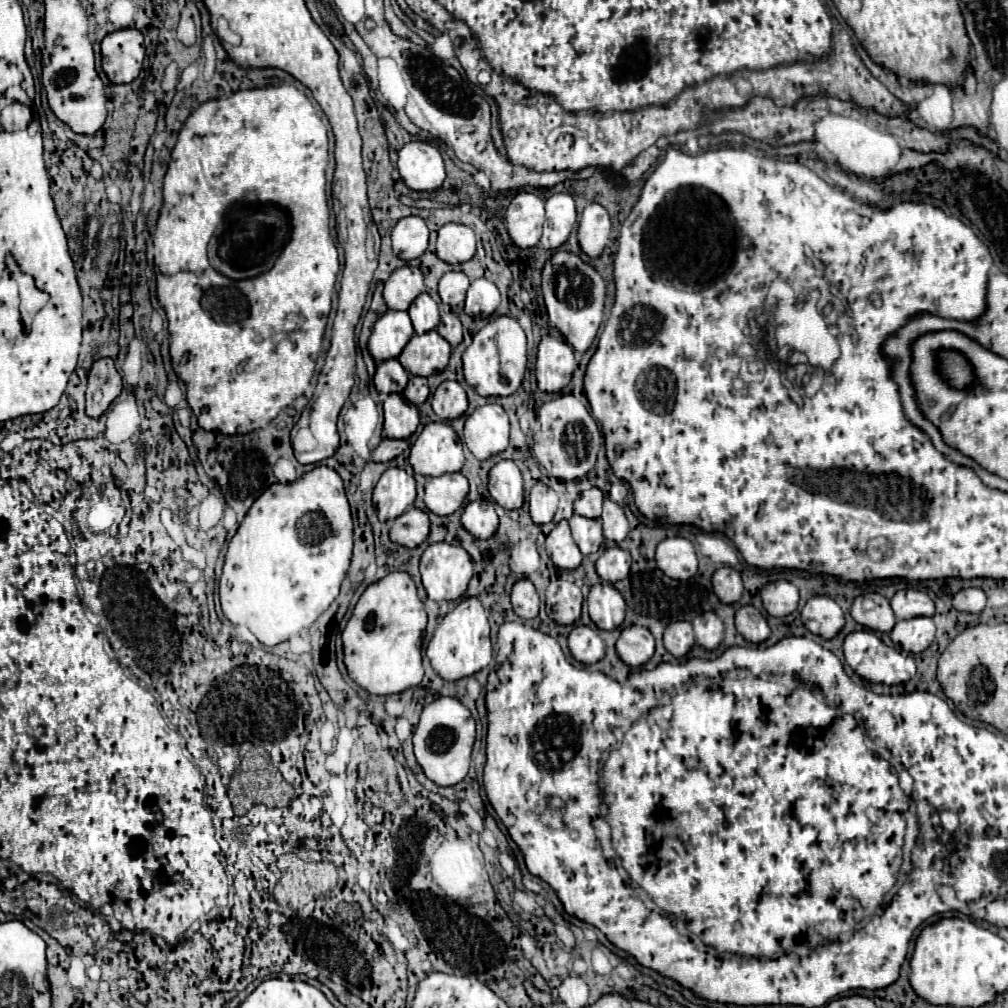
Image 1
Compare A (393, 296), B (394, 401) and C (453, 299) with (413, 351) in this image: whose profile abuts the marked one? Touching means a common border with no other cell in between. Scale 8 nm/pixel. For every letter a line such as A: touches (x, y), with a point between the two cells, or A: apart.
A: apart
B: apart
C: apart

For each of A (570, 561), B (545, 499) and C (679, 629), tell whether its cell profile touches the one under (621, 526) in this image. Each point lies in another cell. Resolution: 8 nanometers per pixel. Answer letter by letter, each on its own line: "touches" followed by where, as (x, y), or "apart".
A: apart
B: apart
C: apart

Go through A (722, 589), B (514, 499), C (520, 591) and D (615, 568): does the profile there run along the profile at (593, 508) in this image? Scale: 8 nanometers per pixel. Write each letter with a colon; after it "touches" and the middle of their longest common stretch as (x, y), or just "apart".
A: apart
B: apart
C: apart
D: apart

